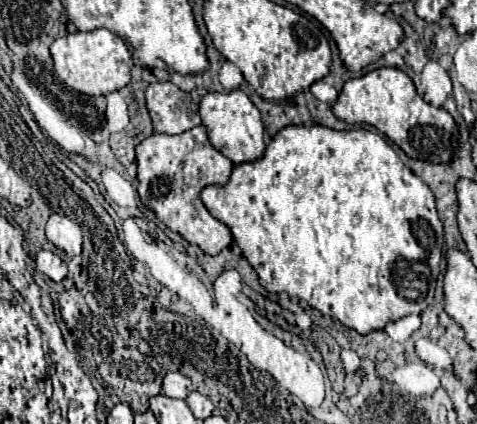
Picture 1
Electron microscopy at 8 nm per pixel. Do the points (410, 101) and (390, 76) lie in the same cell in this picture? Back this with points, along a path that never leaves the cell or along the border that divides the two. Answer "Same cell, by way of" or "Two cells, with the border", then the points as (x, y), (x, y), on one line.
Same cell, by way of (397, 90)

